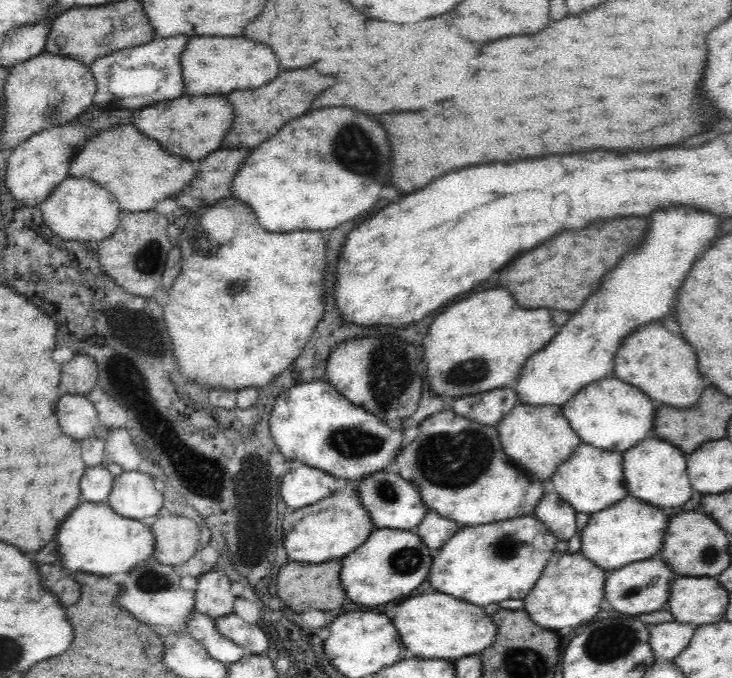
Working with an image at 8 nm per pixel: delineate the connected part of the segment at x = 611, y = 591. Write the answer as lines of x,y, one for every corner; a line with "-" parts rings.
661,555
651,558
652,560
634,562
630,566
610,572
604,586
604,598
606,598
604,603
607,608
612,606
616,612
634,614
634,616
662,610
662,606
666,604
666,598
670,598
670,582
674,580
674,572
666,566

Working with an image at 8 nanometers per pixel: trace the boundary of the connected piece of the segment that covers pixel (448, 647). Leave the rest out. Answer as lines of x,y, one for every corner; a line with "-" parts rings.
431,590
430,594
408,598
396,610
392,623
410,657
455,662
457,658
480,654
496,638
496,625
482,607
440,591

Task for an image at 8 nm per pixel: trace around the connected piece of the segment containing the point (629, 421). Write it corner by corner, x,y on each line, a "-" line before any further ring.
608,376
584,386
561,408
581,443
600,448
602,451
623,454
628,448
637,446
640,440
652,435
652,400
638,388
618,380
615,376

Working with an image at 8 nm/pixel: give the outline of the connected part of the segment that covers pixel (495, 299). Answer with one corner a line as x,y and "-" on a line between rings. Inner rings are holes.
488,290
474,294
466,302
458,302
444,310
430,326
424,338
425,378
432,394
452,400
458,396
478,394
506,387
515,387
516,380
529,356
542,350
554,338
554,324
548,310
522,310
506,290

